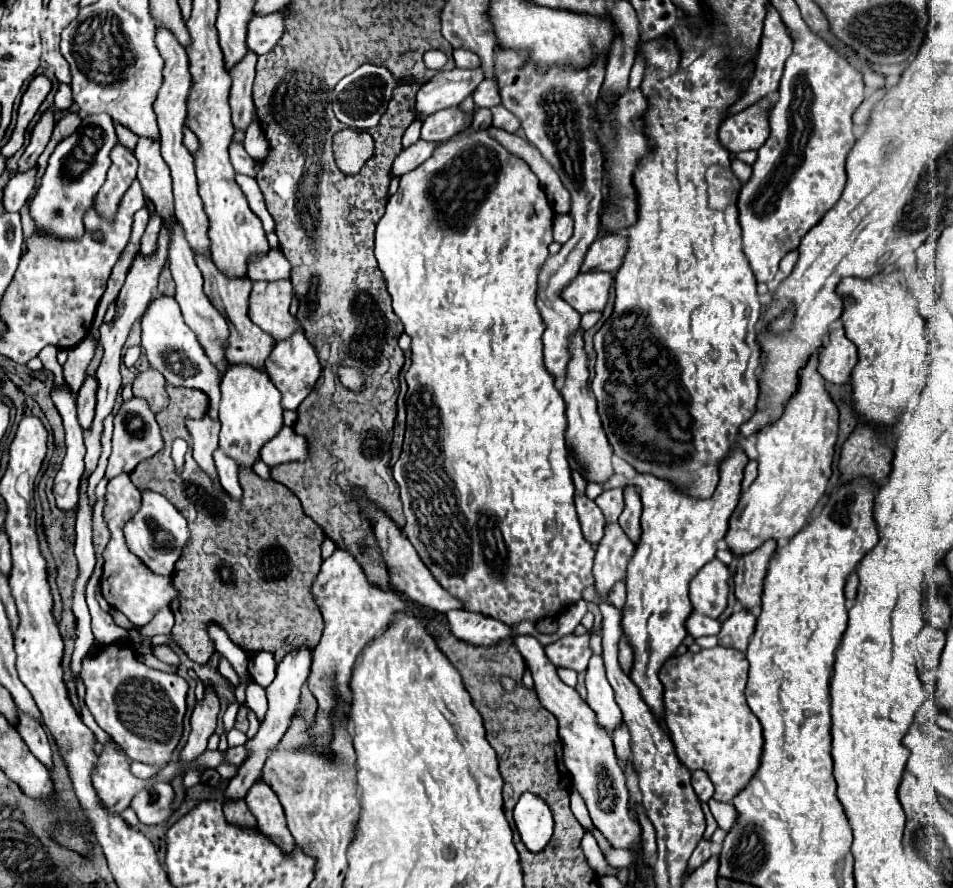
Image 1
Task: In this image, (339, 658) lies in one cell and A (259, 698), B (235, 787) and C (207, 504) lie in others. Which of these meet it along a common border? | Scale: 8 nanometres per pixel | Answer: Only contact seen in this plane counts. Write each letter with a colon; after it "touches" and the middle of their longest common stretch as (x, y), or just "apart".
A: apart
B: touches (310, 666)
C: touches (317, 604)

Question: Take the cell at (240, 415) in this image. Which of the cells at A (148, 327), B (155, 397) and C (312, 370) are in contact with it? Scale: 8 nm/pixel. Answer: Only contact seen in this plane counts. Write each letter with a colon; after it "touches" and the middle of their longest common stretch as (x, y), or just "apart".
A: touches (220, 398)
B: apart
C: touches (275, 387)

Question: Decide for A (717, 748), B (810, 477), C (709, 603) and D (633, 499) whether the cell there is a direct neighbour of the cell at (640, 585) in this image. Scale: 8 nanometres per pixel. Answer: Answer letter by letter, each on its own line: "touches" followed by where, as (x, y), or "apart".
A: touches (663, 688)
B: touches (731, 514)
C: touches (690, 581)
D: touches (640, 519)

